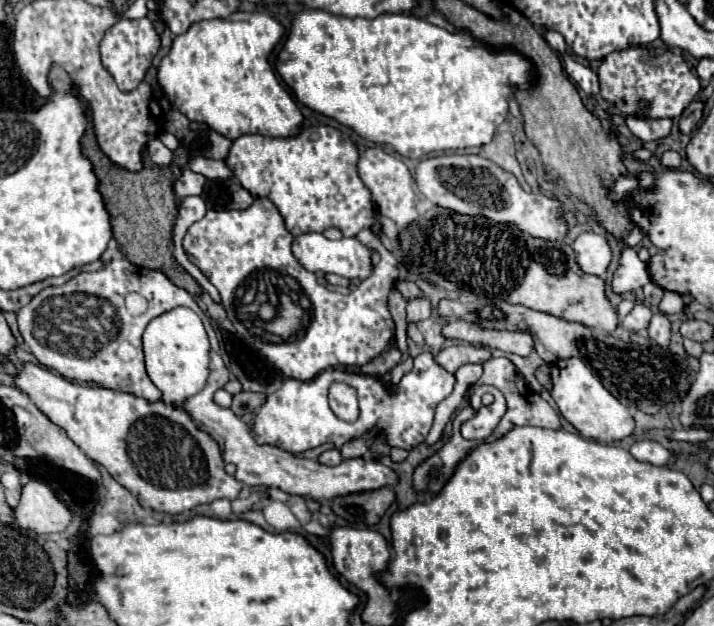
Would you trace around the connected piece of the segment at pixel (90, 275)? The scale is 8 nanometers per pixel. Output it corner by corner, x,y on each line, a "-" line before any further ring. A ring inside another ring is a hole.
116,258
96,272
80,272
62,286
44,288
30,304
18,310
18,326
26,346
42,366
56,370
68,380
94,382
154,402
160,400
160,390
150,382
144,368
142,332
162,310
176,306
192,308
200,318
206,318
194,298
184,288
172,284
166,274
-
130,292
146,298
148,310
144,314
132,316
126,310
126,294

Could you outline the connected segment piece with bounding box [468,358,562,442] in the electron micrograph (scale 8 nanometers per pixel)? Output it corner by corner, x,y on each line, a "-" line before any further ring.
490,358
488,362
484,362
484,374
480,376
480,380
468,390
468,396
474,392
474,388
478,384
494,384
498,390
504,392
506,400
508,400
508,412
504,414
504,422
500,422
500,428
496,428
496,432
492,434
492,438
488,438
486,442
492,440
500,440
500,436
506,436
512,428
516,426
540,426
540,428
550,428
550,430
560,430
560,416
558,412
546,402
542,400
540,394
532,392
530,386
526,384
522,372
514,366
514,362
510,362
508,358

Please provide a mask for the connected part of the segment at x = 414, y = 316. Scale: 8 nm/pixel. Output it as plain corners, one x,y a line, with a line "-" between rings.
420,296
408,302
408,322
418,322
422,318
428,318
432,314
432,306
430,300

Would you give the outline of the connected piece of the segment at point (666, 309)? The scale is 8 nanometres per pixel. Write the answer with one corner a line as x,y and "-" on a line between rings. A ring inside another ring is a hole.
666,290
664,292
664,298
662,298
662,302
660,302
660,306
658,306
664,314
676,314
676,312
680,312
682,308
684,308
684,304
682,304
682,298
676,294
676,292
670,292
670,290

